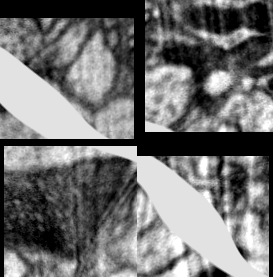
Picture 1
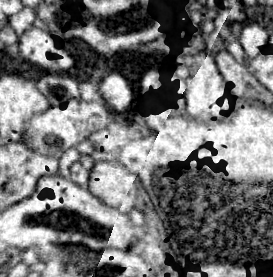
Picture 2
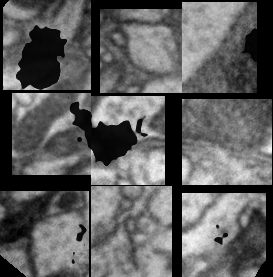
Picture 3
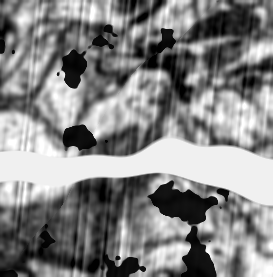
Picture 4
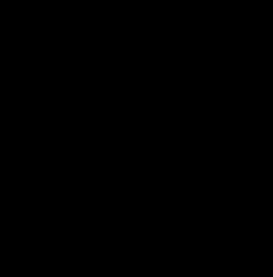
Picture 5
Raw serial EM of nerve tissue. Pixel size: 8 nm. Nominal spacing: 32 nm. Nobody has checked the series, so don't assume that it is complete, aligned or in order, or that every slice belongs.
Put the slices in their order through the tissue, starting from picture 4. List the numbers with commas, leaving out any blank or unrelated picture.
4, 3, 1, 2

